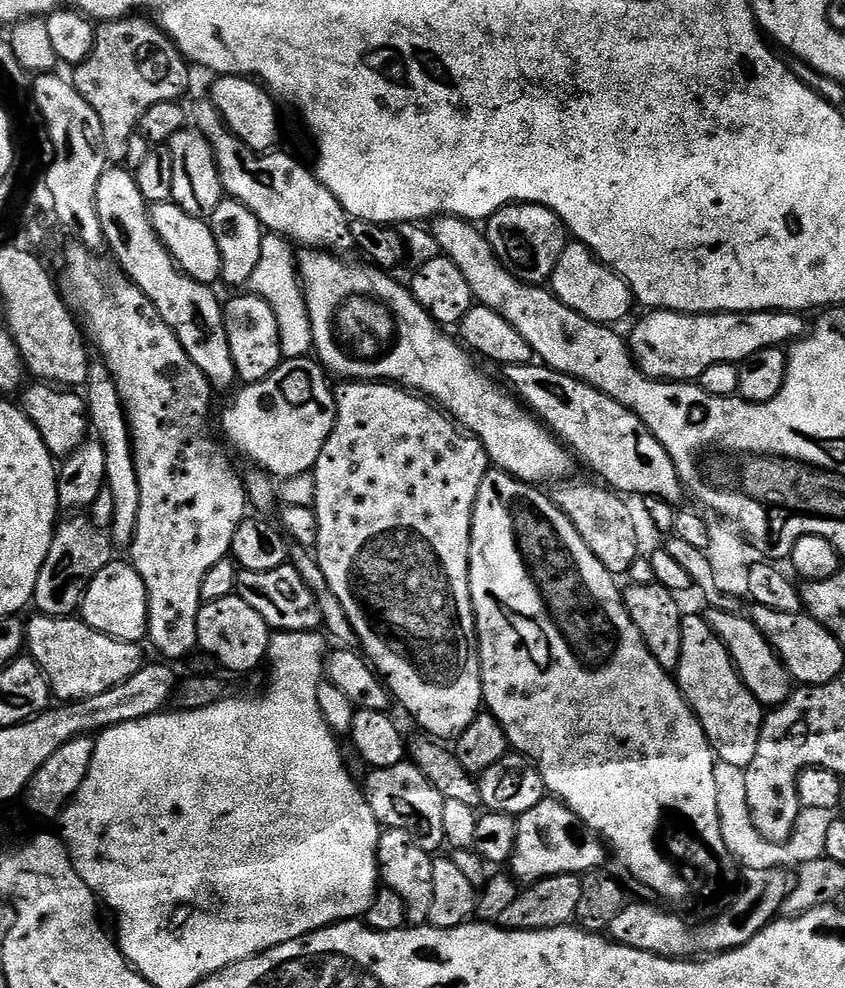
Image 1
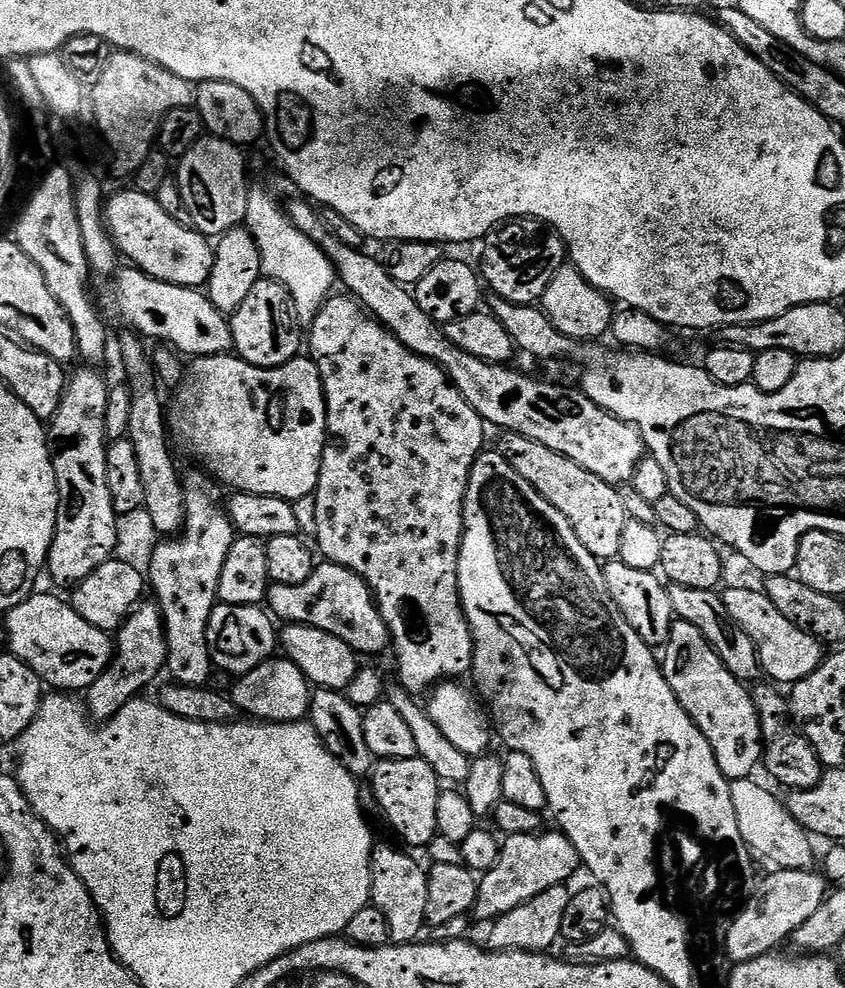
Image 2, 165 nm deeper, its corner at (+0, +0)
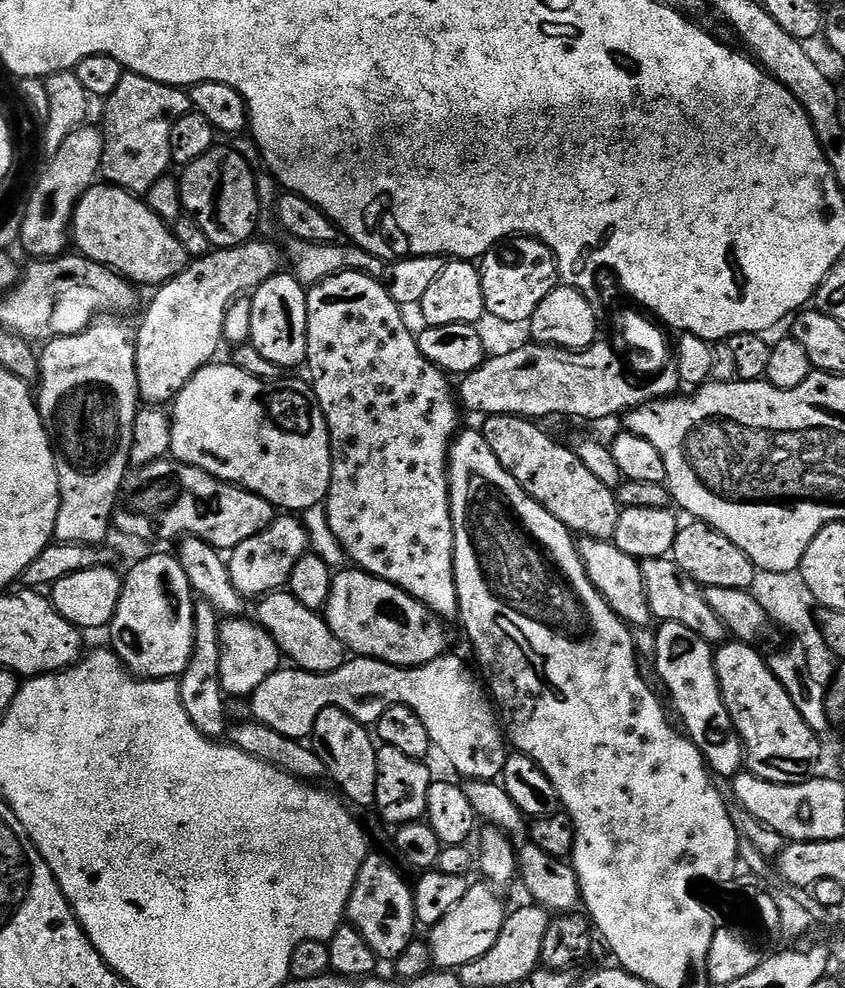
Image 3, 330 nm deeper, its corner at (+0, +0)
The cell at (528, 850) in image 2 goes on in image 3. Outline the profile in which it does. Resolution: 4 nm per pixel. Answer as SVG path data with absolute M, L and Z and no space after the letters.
M469 891L468 896L462 898L462 902L458 902L458 906L454 906L454 910L450 910L450 914L446 914L446 918L431 925L429 932L432 933L426 936L426 943L432 950L433 965L440 970L458 970L462 966L482 958L482 954L486 954L486 950L490 950L490 946L494 946L494 942L498 942L498 934L502 934L505 915L506 907L504 908L503 902L498 897L491 896L488 892Z

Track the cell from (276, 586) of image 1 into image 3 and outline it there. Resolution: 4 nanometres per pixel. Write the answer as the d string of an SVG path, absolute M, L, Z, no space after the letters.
M355 566L345 567L333 575L326 619L330 630L344 643L349 653L369 660L381 660L398 668L419 668L422 664L434 662L449 651L448 628L444 625L447 623L441 617L431 612L421 600L415 600L398 586L377 576L371 576L369 572Z

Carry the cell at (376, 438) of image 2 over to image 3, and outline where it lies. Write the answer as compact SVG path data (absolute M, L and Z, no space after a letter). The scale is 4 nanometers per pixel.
M355 270L336 272L333 276L327 276L321 280L320 283L311 285L307 289L307 294L306 354L308 359L306 369L308 368L309 372L307 375L310 377L310 383L316 392L318 402L322 406L322 414L328 423L328 437L332 443L332 481L328 487L326 501L330 530L334 530L334 538L338 538L338 542L344 548L345 557L355 567L398 586L415 600L421 600L437 616L455 617L459 613L460 603L454 570L454 526L452 525L452 503L448 493L448 451L452 449L452 442L456 439L458 429L461 427L459 426L461 409L458 407L458 396L454 391L454 384L451 384L453 381L438 366L434 366L434 362L430 362L426 354L422 354L418 336L406 328L406 323L400 313L400 305L394 302L394 298L390 298L387 287L377 277Z

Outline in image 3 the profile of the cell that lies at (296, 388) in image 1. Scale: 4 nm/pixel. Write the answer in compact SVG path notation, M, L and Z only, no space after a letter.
M213 362L207 364L186 386L177 394L176 399L171 401L170 415L172 417L172 451L171 455L175 459L182 461L183 464L194 466L198 470L206 470L219 480L225 480L228 484L236 484L240 488L246 489L247 492L253 492L255 496L261 496L266 502L270 502L272 507L277 510L283 510L288 514L302 514L310 506L315 504L324 504L328 498L328 487L332 481L332 443L328 437L328 423L322 414L322 406L318 402L316 392L312 389L311 383L304 380L287 380L281 378L278 380L263 380L254 378L254 374L246 374L235 362L220 364Z

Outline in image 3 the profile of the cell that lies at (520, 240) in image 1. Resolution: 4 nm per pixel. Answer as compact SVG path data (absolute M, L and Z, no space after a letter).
M517 234L500 241L483 256L478 267L484 291L484 311L509 322L531 321L542 298L546 298L560 280L556 255L534 236Z

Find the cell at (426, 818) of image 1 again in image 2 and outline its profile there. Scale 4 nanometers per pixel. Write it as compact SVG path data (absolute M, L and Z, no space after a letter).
M381 760L370 773L372 792L388 819L388 824L405 840L405 845L413 844L422 849L438 835L438 798L442 791L442 781L425 760Z

